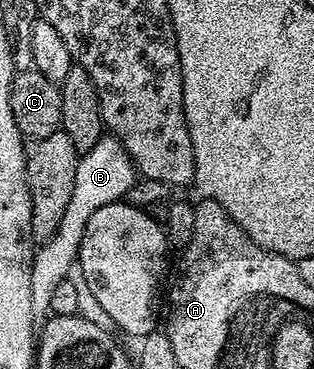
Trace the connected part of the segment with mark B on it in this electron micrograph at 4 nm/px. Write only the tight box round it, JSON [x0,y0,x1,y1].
[30,134,138,325]

